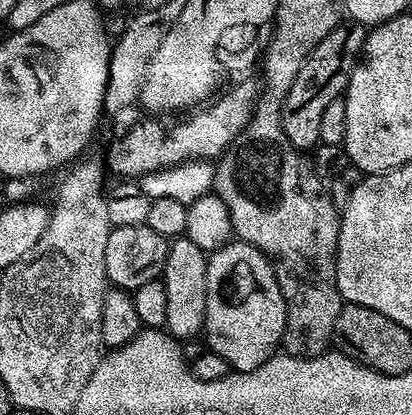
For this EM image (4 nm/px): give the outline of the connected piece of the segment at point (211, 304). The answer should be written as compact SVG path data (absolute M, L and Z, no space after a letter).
M231 242L209 253L206 262L206 326L204 340L209 351L224 358L235 372L256 370L265 360L275 355L281 345L286 325L286 303L274 277L274 266L260 250L251 244Z

